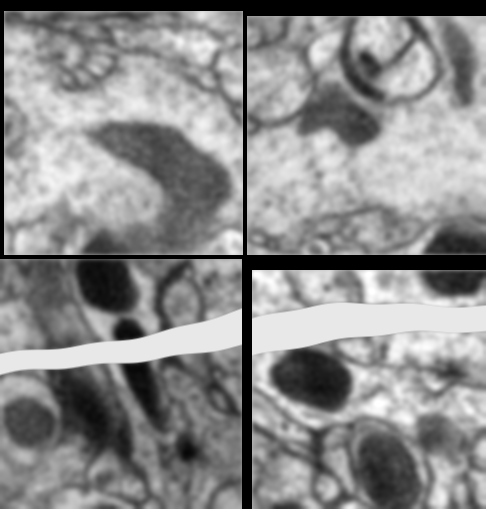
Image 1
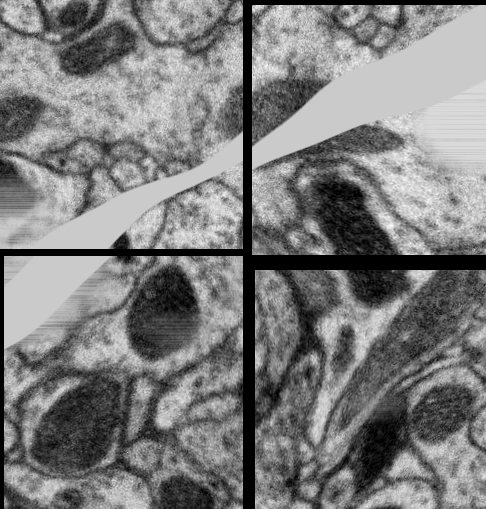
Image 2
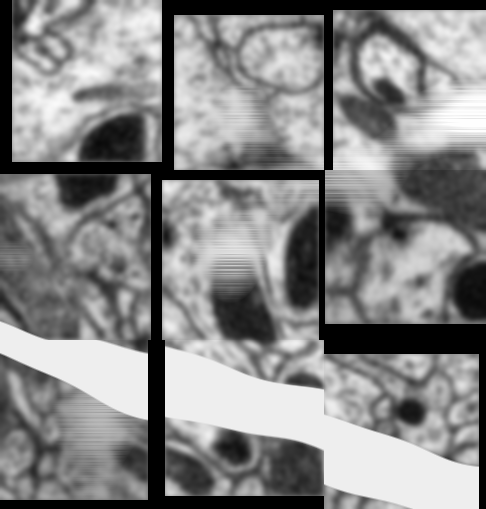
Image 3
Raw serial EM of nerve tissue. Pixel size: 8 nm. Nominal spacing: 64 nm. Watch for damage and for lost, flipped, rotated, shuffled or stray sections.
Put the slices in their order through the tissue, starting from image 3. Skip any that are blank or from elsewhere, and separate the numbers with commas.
3, 2, 1

